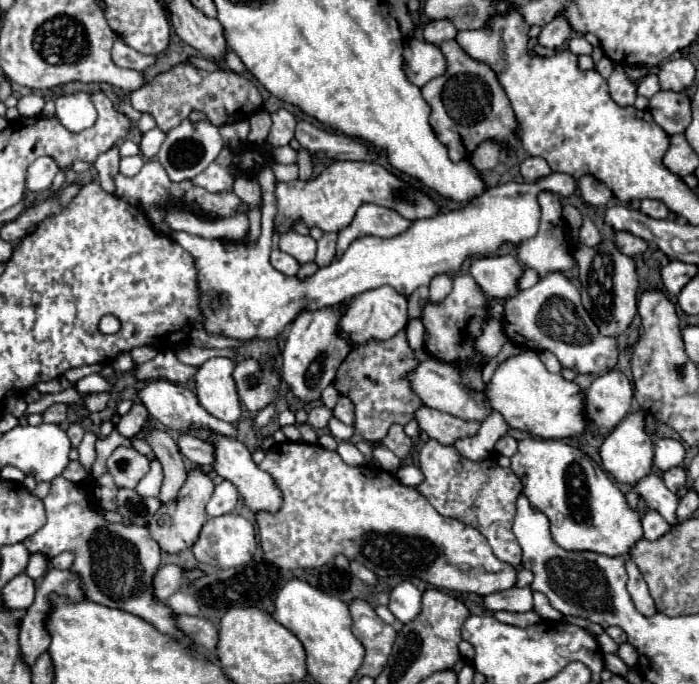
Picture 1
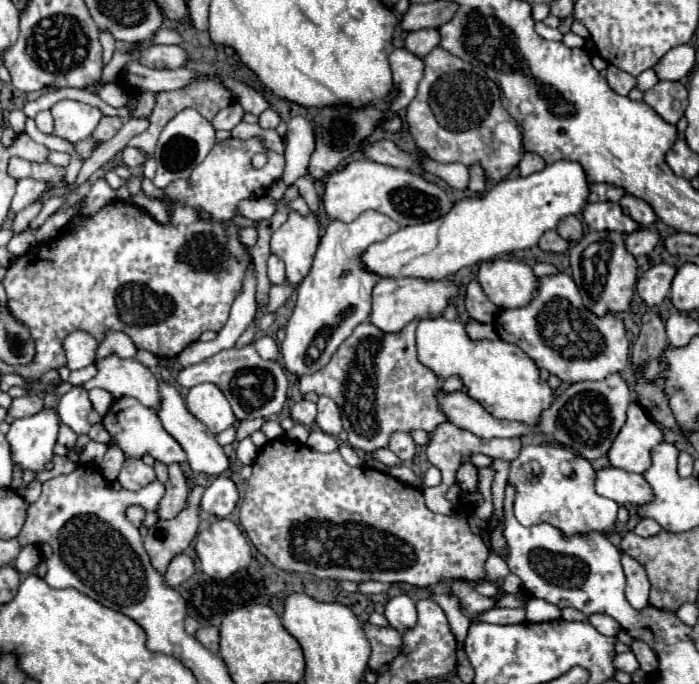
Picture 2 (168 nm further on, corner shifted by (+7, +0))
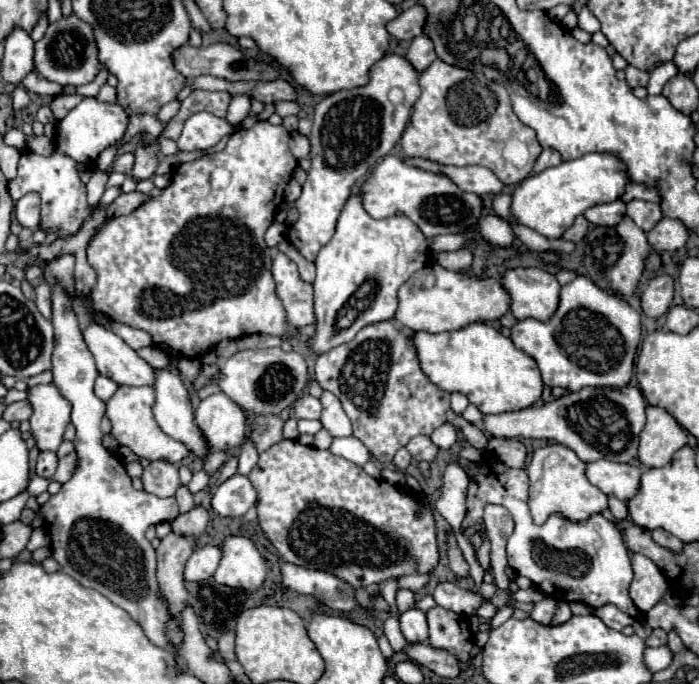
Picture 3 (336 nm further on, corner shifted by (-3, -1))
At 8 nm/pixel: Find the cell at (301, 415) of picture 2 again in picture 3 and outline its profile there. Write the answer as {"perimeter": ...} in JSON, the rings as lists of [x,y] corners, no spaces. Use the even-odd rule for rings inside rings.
{"perimeter":[[[302,396],[296,400],[296,406],[294,406],[294,416],[300,420],[300,418],[308,418],[308,420],[318,420],[322,414],[322,404],[318,398],[312,398],[312,396]]]}

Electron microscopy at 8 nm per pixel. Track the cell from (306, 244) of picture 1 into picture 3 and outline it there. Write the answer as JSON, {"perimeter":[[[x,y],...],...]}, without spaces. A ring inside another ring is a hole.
{"perimeter":[[[398,54],[384,56],[370,70],[370,80],[366,86],[340,90],[326,96],[314,110],[314,126],[310,134],[310,172],[302,186],[302,196],[296,200],[300,218],[288,228],[288,242],[310,262],[316,260],[322,246],[330,242],[336,230],[338,216],[346,200],[354,194],[360,178],[366,178],[378,160],[392,150],[392,146],[402,138],[402,132],[410,120],[410,110],[420,96],[418,70]],[[400,88],[404,100],[392,104],[388,92]]]}

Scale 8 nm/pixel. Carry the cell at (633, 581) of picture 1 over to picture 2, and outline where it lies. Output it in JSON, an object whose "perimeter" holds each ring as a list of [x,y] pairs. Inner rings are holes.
{"perimeter":[[[622,553],[622,567],[626,573],[626,599],[628,599],[628,603],[634,609],[644,609],[648,605],[648,593],[650,593],[650,581],[648,581],[646,569],[626,553]]]}

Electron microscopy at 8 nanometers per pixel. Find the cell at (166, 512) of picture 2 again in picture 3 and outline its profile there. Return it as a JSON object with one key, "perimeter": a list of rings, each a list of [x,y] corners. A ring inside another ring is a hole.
{"perimeter":[[[194,506],[190,512],[176,516],[170,524],[172,524],[172,530],[178,534],[200,536],[208,524],[208,510],[202,506]]]}

